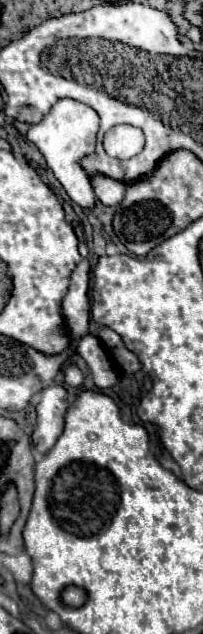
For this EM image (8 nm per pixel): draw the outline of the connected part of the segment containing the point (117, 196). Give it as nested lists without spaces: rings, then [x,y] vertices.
[[[95,174],[91,176],[91,186],[93,186],[93,192],[95,196],[101,200],[105,206],[117,206],[123,196],[125,196],[125,182],[121,180],[115,180],[115,178],[109,178],[105,174]]]

